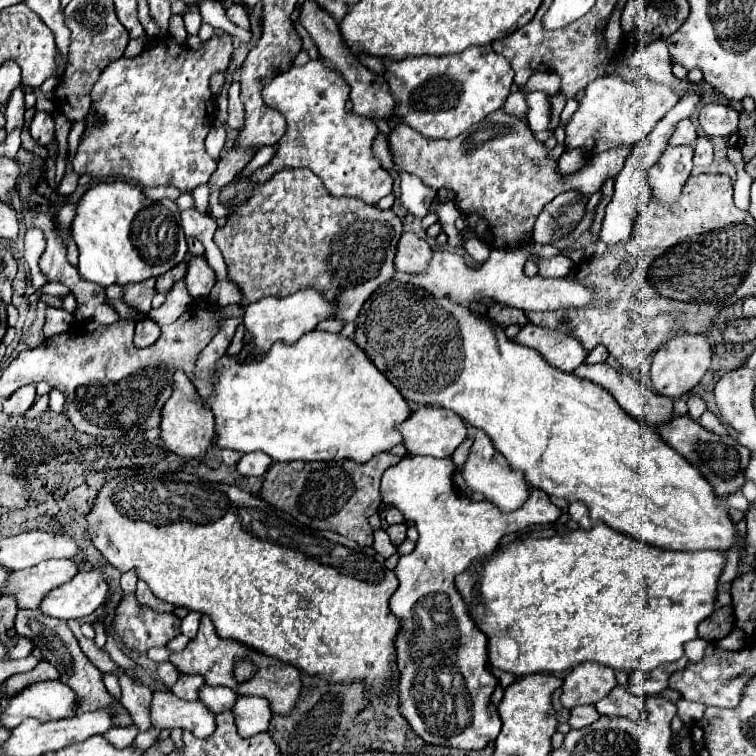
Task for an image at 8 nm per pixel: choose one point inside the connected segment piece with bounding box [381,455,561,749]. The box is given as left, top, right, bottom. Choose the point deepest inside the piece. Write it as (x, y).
(444, 686)

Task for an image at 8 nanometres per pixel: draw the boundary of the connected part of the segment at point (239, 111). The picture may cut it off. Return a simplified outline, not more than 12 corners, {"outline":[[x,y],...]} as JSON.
{"outline":[[239,83],[229,89],[227,125],[241,129],[245,125],[245,107],[239,99]]}

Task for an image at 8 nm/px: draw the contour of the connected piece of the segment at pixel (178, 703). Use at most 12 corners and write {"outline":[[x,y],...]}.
{"outline":[[153,691],[151,723],[209,739],[215,713],[201,701]]}

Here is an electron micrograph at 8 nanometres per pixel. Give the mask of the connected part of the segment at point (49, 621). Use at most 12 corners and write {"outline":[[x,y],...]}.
{"outline":[[19,609],[15,631],[81,697],[81,713],[115,701],[63,619]]}

